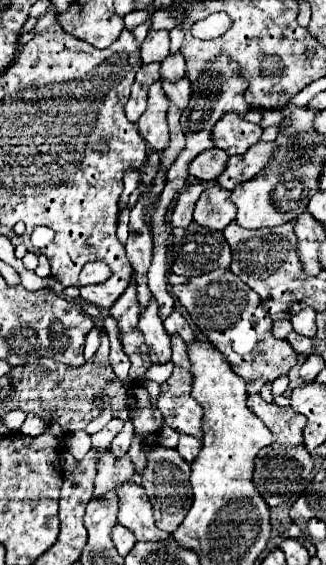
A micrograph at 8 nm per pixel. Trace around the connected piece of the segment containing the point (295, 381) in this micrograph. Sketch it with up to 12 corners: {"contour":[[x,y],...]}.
{"contour":[[297,357],[297,365],[289,371],[289,389],[283,393],[291,395],[291,389],[303,387],[305,381],[299,377],[299,367],[305,359]]}

